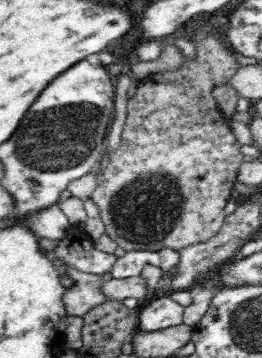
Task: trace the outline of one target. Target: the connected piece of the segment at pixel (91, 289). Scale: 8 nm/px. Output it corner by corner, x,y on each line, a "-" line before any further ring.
65,263
65,275
73,280
74,285
65,290
63,302
70,316
82,317
94,306
105,302
105,295
100,293
100,286
104,281
101,275
77,270
74,266

